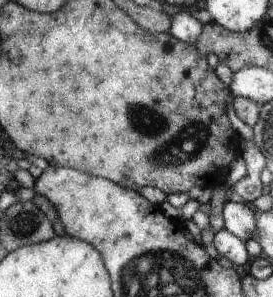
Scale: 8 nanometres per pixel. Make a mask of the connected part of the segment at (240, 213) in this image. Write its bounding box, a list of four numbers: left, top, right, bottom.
[222,199,256,242]

